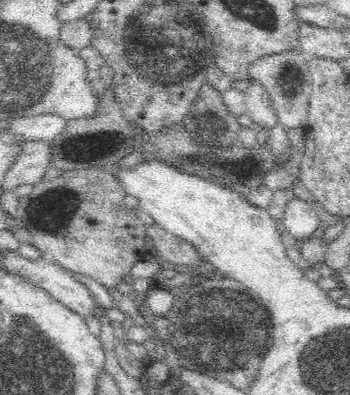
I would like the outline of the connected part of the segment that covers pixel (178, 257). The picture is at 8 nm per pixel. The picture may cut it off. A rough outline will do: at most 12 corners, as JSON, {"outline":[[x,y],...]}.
{"outline":[[156,223],[146,236],[164,263],[188,267],[204,263],[193,245]]}

